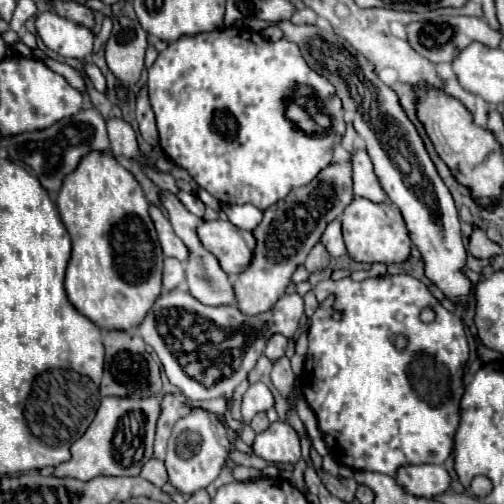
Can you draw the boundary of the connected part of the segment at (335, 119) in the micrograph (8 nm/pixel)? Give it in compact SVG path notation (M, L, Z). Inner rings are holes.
M222 28L196 36L182 36L168 44L148 68L150 104L156 114L160 148L180 168L184 168L200 188L210 192L222 204L254 204L260 210L282 200L290 190L306 186L320 170L324 170L332 156L330 148L340 142L340 126L344 108L336 96L336 88L318 72L314 72L300 54L298 44L282 38L270 42L260 38L258 32ZM292 84L308 84L320 96L320 108L332 118L332 132L322 136L304 136L296 132L292 122L284 116L284 96L292 92Z

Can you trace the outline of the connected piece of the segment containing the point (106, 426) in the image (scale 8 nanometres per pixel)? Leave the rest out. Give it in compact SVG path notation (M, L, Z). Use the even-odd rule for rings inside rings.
M102 398L90 428L70 446L72 458L54 468L60 478L92 480L96 476L138 476L142 466L152 458L154 428L160 416L160 402L148 400L116 400Z

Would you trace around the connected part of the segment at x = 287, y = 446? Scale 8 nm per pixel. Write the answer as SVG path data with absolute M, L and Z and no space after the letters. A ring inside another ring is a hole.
M272 422L252 442L256 456L268 464L296 464L300 460L300 438L286 422Z

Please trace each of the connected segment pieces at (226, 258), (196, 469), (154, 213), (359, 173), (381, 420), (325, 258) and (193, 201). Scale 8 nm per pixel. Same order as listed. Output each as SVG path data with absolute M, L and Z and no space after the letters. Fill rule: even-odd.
M228 220L202 222L198 236L204 248L208 248L220 260L220 266L230 276L240 274L252 260L254 248L246 244L242 232Z
M196 410L188 418L180 418L168 440L168 454L164 460L170 484L182 494L194 494L196 490L206 488L218 478L228 458L228 450L230 450L230 442L226 430L224 426L220 426L214 414Z
M150 204L150 218L156 226L156 232L158 232L158 240L162 244L162 250L166 256L174 256L178 258L180 262L184 262L188 258L188 248L184 248L184 242L174 234L172 230L172 224L170 220L166 218L166 214L160 210L160 206L156 204Z
M356 150L352 154L352 168L354 168L354 194L356 196L362 196L362 198L376 202L376 204L388 200L386 192L380 186L378 176L374 174L372 160L366 152Z
M398 274L398 276L380 276L380 278L366 278L362 282L356 282L352 278L342 278L342 280L322 280L316 288L314 288L316 300L318 300L318 308L312 314L312 326L308 332L308 354L306 354L306 362L304 362L304 374L302 374L302 394L308 402L308 406L314 410L316 418L318 418L318 426L320 432L324 436L324 442L328 446L328 450L332 452L332 456L352 468L352 470L372 470L372 472L382 472L392 476L392 468L396 468L396 464L442 464L452 448L454 448L454 432L458 428L460 422L460 398L464 392L464 382L462 382L462 368L466 366L468 360L468 338L464 332L464 324L460 320L458 314L448 312L446 308L442 308L442 304L428 292L426 284L422 284L420 280L408 276L408 274ZM328 298L334 298L332 304L326 304ZM432 306L436 312L436 320L426 324L420 320L420 312L422 308ZM340 312L342 318L340 322L332 320L332 314ZM396 334L404 334L408 338L408 346L406 350L398 352L394 348L392 338Z
M316 244L316 246L312 248L312 252L308 254L308 258L306 258L306 262L304 262L304 268L306 268L308 272L320 272L320 270L324 270L324 268L328 266L328 262L330 262L328 250L326 250L322 244Z
M180 190L176 196L178 196L178 200L180 200L192 214L196 214L198 218L204 216L204 204L202 204L194 194L190 194L190 192L182 192L182 190Z

